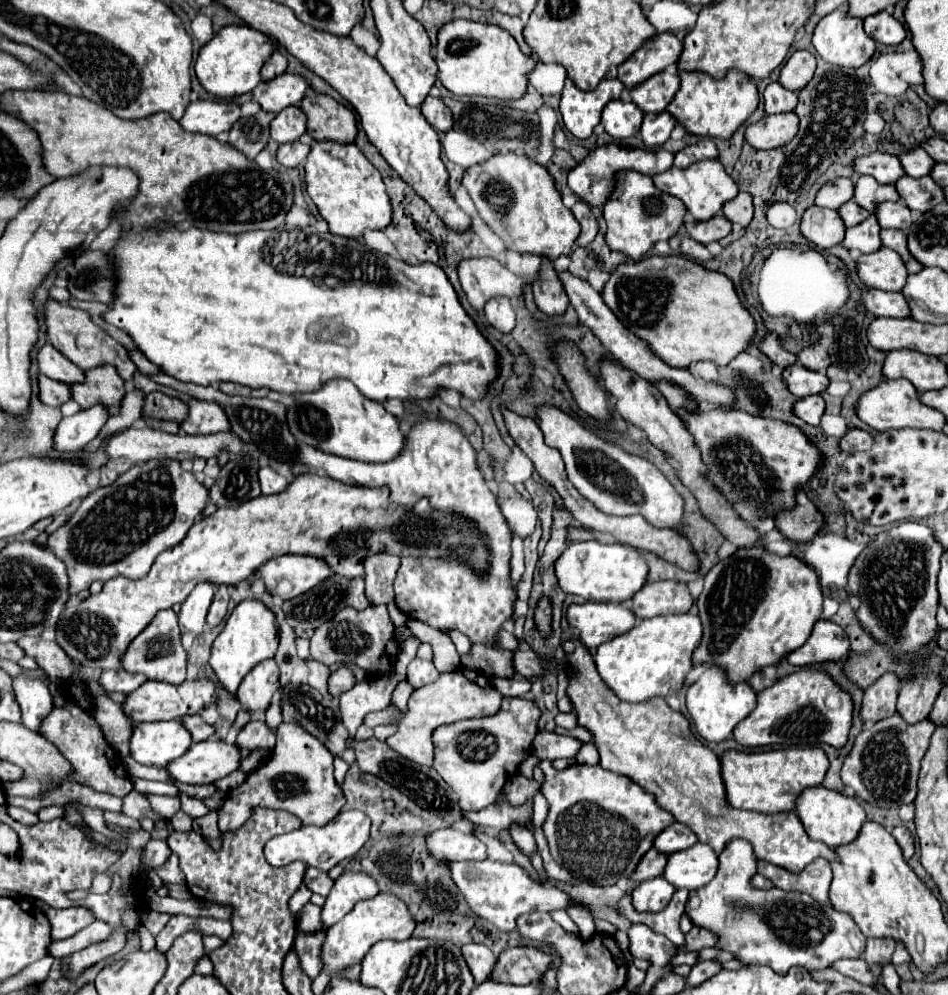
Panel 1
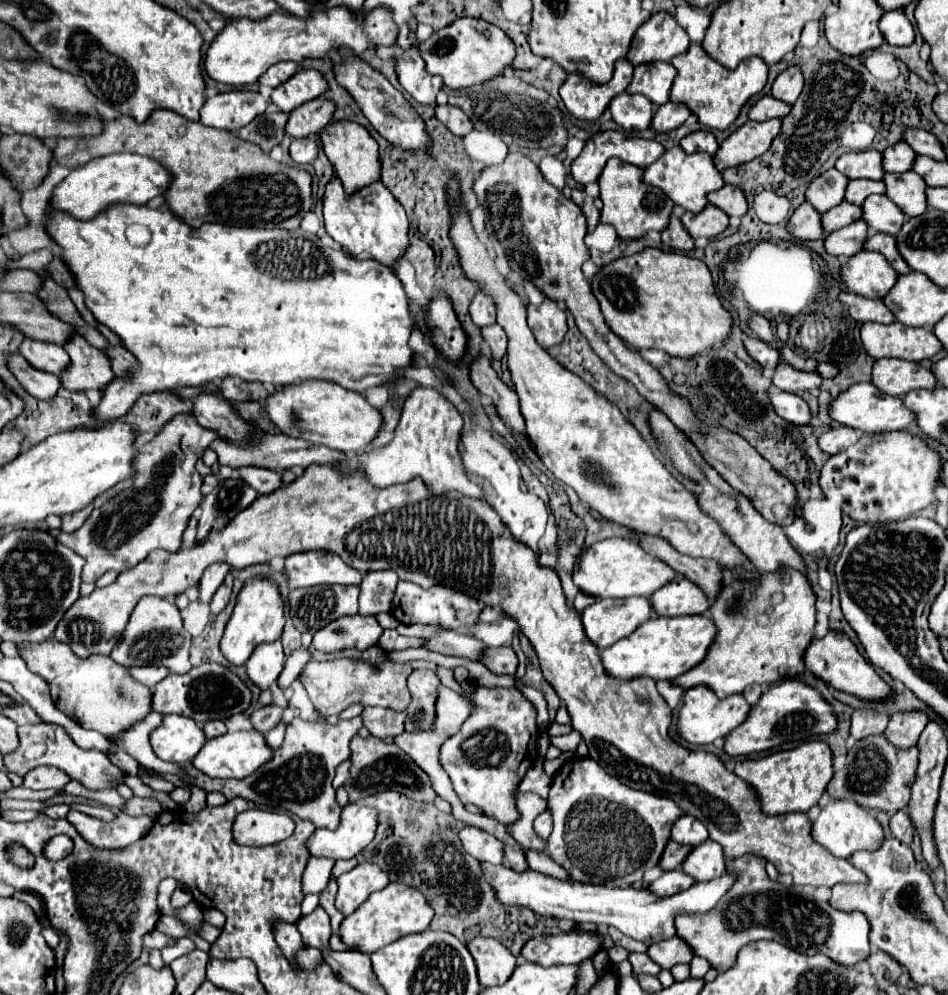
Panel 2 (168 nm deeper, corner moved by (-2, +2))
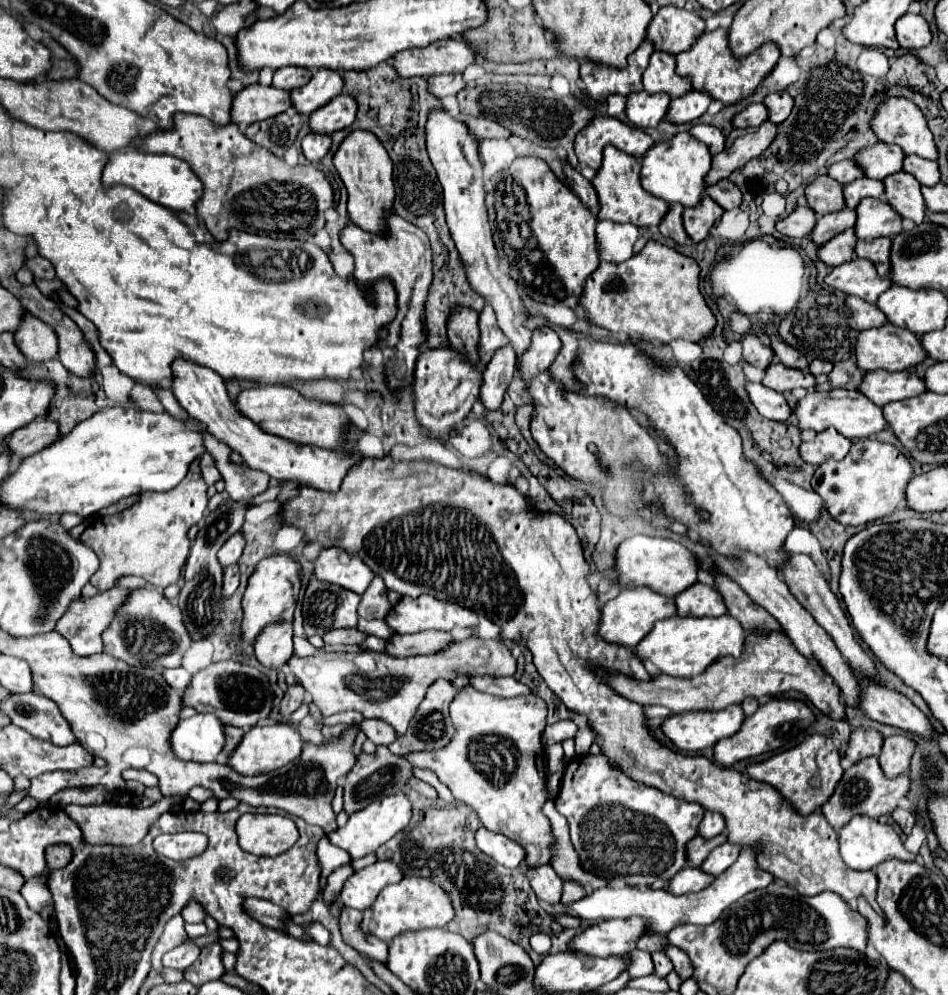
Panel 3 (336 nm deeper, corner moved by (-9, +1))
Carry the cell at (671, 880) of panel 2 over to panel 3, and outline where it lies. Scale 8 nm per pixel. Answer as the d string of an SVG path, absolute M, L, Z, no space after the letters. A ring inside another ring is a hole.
M685 867L681 869L669 883L669 889L675 895L685 895L685 893L695 893L695 891L703 891L707 889L707 885L711 885L715 877L703 873L697 867Z

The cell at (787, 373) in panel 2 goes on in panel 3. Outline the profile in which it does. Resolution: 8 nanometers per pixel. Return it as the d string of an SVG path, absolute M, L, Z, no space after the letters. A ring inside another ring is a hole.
M779 361L771 363L767 369L765 369L765 377L761 381L765 387L773 389L773 391L779 391L779 393L785 393L785 391L791 391L795 387L803 387L803 389L813 389L817 383L815 383L815 377L809 373L809 371L801 371L801 369L789 369L785 365L781 365Z

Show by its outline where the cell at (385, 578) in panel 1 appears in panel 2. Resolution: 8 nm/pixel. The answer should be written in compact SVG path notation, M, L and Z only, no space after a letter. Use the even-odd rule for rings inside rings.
M392 570L364 574L360 584L360 614L370 616L380 612L390 612L392 596L396 592L396 582L398 576Z

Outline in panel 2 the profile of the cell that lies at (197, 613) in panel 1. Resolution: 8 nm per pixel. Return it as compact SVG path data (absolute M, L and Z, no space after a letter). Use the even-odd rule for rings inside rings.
M212 564L212 566L208 566L204 570L200 582L198 582L198 598L196 598L196 602L210 604L212 596L216 594L216 590L220 588L220 584L224 582L228 570L230 570L228 564Z

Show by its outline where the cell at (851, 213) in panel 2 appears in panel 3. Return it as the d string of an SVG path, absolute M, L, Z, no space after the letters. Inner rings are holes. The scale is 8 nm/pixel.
M843 207L841 211L837 213L829 213L829 215L823 215L817 219L815 223L815 231L809 233L809 239L819 247L823 243L827 243L831 237L843 233L845 229L853 227L855 225L855 211Z

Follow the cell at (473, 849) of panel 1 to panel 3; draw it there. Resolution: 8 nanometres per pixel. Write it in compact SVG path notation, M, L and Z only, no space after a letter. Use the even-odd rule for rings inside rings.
M479 827L475 839L477 839L477 847L503 867L515 869L525 859L525 849L515 841L511 841L509 837L503 837L501 833L491 833L489 829Z

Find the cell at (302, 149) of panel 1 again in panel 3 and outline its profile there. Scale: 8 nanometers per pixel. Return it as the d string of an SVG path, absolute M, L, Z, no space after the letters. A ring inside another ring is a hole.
M309 133L303 139L301 147L303 147L303 155L307 157L307 161L319 163L331 149L331 137L323 133Z

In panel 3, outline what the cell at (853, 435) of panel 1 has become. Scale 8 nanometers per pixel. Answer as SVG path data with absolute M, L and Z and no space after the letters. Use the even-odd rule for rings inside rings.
M825 429L815 435L811 441L803 441L799 445L799 455L805 463L821 465L827 459L843 459L851 449L851 441L837 433L835 429Z

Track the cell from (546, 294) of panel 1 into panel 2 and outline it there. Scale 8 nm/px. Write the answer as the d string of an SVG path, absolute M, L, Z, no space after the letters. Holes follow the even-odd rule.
M544 296L542 304L528 304L526 310L528 310L528 326L542 348L562 342L568 330L566 314L564 310L558 308L554 300L548 300L548 296Z

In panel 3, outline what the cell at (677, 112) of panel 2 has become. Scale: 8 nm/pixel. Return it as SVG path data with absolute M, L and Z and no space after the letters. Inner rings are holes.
M691 89L683 97L677 97L677 99L671 101L669 111L667 111L669 119L671 119L671 123L677 123L677 125L695 121L707 111L711 101L713 101L713 97L709 93Z

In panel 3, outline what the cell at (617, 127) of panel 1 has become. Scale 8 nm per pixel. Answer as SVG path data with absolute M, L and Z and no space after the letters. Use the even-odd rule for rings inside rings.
M631 93L627 97L627 117L635 127L657 127L667 113L671 97L667 93Z

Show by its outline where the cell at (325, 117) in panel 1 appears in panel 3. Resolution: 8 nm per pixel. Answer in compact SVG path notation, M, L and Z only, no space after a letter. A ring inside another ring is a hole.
M353 131L339 145L339 149L333 157L333 163L349 193L347 205L349 205L351 223L359 225L359 229L363 229L367 233L387 235L389 225L387 225L385 217L387 217L387 213L393 213L395 189L393 189L393 165L391 165L391 159L387 157L387 151L381 145L381 141L373 133Z

